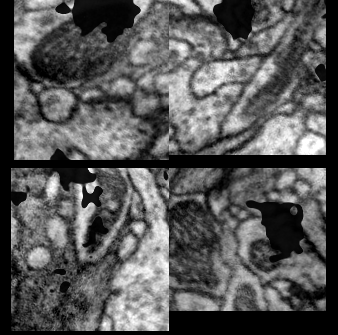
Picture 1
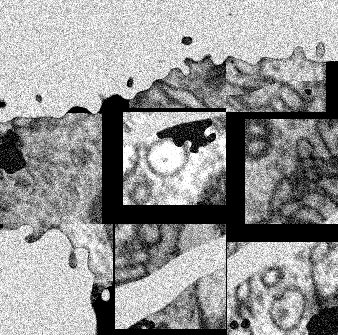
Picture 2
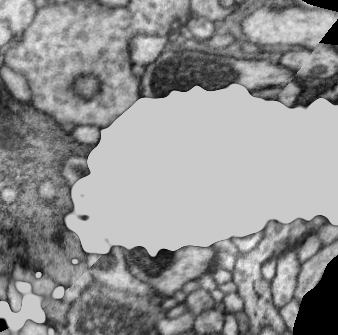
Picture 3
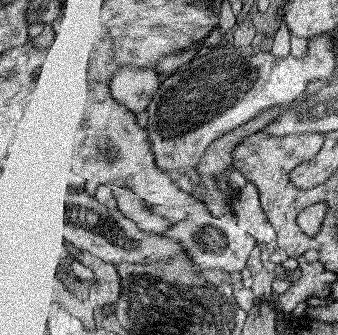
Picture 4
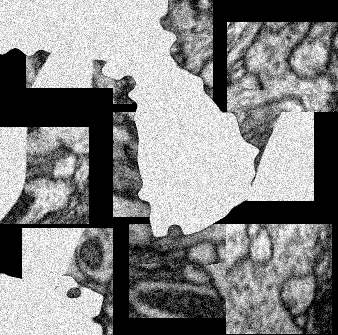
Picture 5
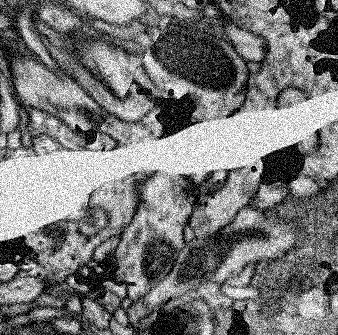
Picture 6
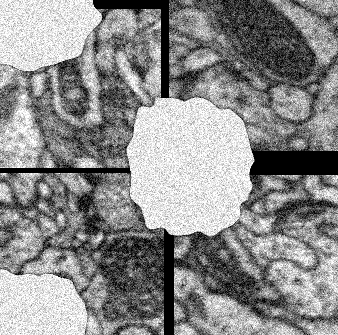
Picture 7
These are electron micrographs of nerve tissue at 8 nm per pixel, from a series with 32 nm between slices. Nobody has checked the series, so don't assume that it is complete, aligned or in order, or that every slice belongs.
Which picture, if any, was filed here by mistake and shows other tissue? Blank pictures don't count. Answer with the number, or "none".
2

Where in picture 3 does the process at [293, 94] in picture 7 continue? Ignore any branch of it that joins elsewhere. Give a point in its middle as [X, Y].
[142, 50]

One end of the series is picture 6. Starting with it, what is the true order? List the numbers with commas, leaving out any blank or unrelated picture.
6, 3, 5, 1, 4, 7

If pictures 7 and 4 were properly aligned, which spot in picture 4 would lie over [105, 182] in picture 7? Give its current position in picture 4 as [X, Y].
[285, 330]

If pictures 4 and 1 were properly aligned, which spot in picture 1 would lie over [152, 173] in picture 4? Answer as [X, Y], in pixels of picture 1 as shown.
[162, 221]

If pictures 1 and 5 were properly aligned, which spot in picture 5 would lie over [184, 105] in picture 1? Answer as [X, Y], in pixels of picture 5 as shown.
[280, 76]

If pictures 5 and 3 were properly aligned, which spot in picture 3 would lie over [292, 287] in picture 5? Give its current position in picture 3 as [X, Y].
[140, 39]

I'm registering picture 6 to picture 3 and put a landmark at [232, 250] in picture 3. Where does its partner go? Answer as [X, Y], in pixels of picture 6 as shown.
[100, 241]

